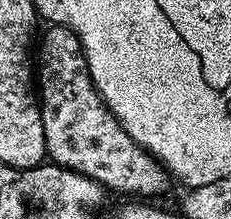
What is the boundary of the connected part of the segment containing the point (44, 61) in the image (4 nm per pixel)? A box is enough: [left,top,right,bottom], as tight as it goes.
[37,24,169,199]

